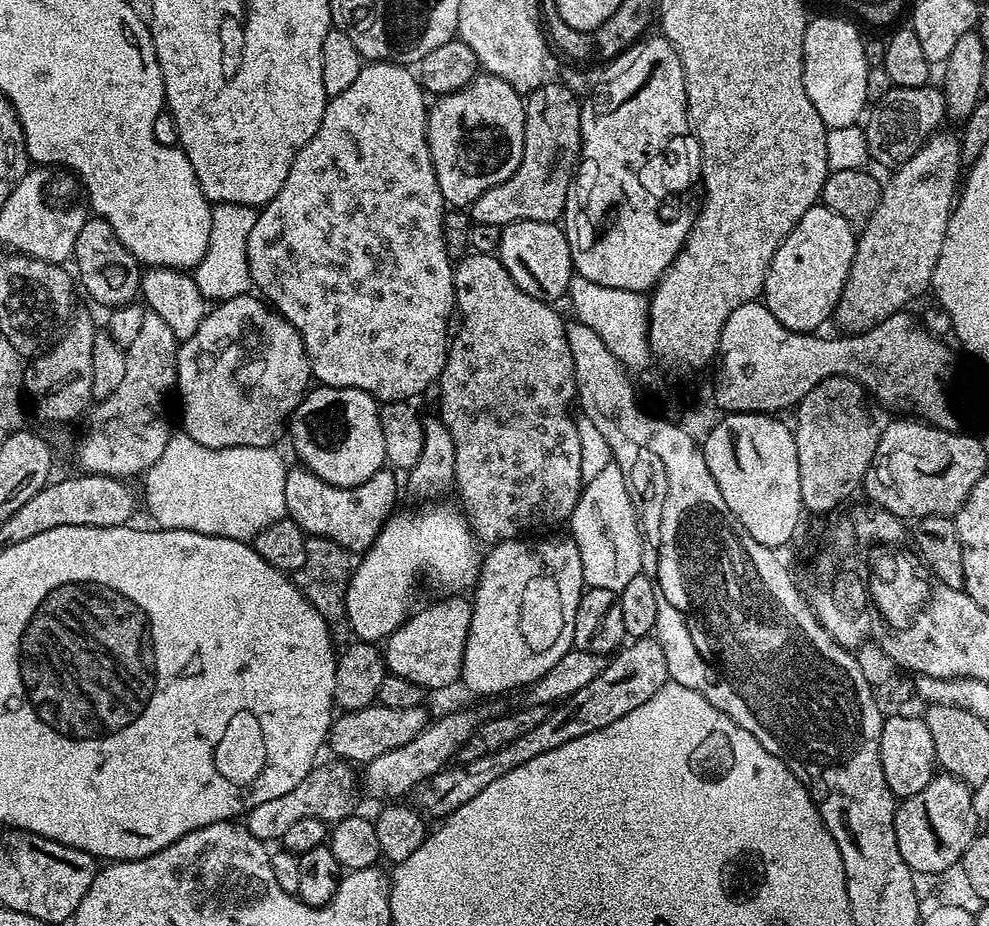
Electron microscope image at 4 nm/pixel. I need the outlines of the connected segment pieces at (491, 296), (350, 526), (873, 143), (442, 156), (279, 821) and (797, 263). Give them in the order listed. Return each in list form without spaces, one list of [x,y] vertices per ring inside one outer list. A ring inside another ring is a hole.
[[[472,252],[464,257],[455,265],[452,274],[452,286],[456,294],[456,302],[454,305],[455,311],[458,313],[458,320],[460,316],[460,329],[455,329],[454,335],[450,340],[450,347],[448,350],[448,360],[444,363],[444,369],[440,375],[438,381],[438,389],[440,388],[440,409],[438,409],[438,415],[440,420],[446,426],[446,430],[450,432],[450,438],[454,440],[454,470],[456,471],[456,482],[454,485],[455,491],[460,491],[459,503],[462,505],[462,511],[468,518],[468,526],[472,529],[475,539],[477,541],[485,540],[488,546],[495,546],[500,543],[501,540],[514,540],[527,530],[531,524],[560,524],[571,517],[573,510],[575,510],[576,503],[579,502],[580,493],[583,491],[586,485],[586,481],[582,478],[582,447],[578,438],[578,430],[576,429],[576,422],[574,419],[574,401],[577,399],[576,395],[576,367],[574,366],[574,358],[570,354],[570,346],[568,345],[568,337],[566,335],[565,321],[560,321],[560,316],[555,312],[551,303],[545,302],[534,298],[530,294],[526,294],[520,287],[514,282],[514,278],[510,278],[510,274],[502,266],[499,255],[489,254],[487,252]]]
[[[289,467],[286,474],[287,515],[295,520],[296,525],[303,528],[308,536],[324,536],[327,540],[338,542],[338,546],[342,546],[350,554],[367,552],[397,507],[397,473],[381,470],[358,486],[339,488],[315,476],[309,468],[295,467]]]
[[[893,87],[886,98],[871,105],[863,125],[864,137],[868,143],[868,155],[873,161],[885,164],[888,170],[905,164],[922,145],[941,127],[940,119],[945,119],[944,94],[939,87],[923,88]]]
[[[480,74],[462,90],[441,96],[435,103],[428,113],[428,149],[434,162],[434,174],[438,178],[440,193],[449,205],[471,205],[483,192],[498,186],[510,178],[514,170],[518,170],[524,153],[525,97],[516,92],[510,82],[491,74]]]
[[[332,762],[336,764],[328,764],[313,768],[312,773],[302,782],[298,782],[298,786],[294,786],[294,790],[290,790],[290,794],[282,794],[282,798],[270,798],[270,802],[262,802],[262,806],[254,806],[254,810],[246,813],[246,826],[250,830],[250,834],[254,834],[254,838],[271,842],[271,840],[279,841],[286,834],[286,830],[290,826],[294,826],[294,822],[298,822],[302,818],[318,818],[325,822],[337,822],[346,817],[353,815],[356,800],[352,797],[352,783],[357,783],[358,776],[354,771],[353,765],[348,762]]]
[[[817,206],[806,210],[772,259],[764,279],[762,303],[791,332],[815,333],[833,319],[856,253],[857,233],[834,210]]]

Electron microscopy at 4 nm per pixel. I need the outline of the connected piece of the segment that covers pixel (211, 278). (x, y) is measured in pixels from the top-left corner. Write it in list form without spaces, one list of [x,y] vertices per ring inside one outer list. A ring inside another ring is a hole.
[[[218,204],[213,207],[208,249],[194,269],[196,285],[205,301],[229,300],[249,291],[252,275],[248,269],[248,239],[257,215],[256,208],[245,204]]]

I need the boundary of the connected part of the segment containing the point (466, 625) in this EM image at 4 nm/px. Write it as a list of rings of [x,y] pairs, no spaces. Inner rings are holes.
[[[466,595],[448,596],[445,600],[436,600],[425,608],[420,608],[411,613],[408,619],[400,627],[396,628],[392,635],[387,637],[388,648],[383,649],[384,662],[387,671],[398,678],[406,678],[425,690],[432,688],[448,688],[452,683],[460,680],[460,671],[464,661],[466,650],[466,638],[470,634],[470,622],[472,621],[472,602]]]

